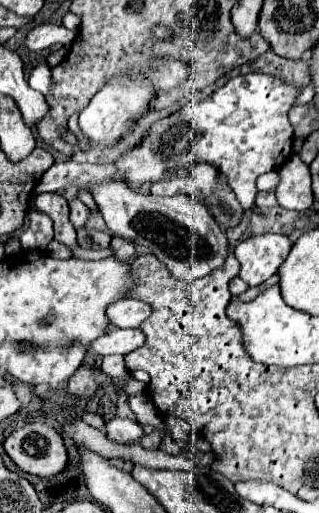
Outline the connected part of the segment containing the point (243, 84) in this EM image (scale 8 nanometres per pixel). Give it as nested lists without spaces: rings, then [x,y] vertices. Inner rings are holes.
[[[240,74],[230,78],[222,88],[214,90],[204,100],[192,100],[180,112],[160,118],[150,126],[146,136],[130,152],[122,154],[110,164],[80,164],[76,160],[66,160],[54,164],[42,174],[30,199],[28,220],[30,226],[20,234],[20,244],[24,250],[46,250],[52,240],[52,220],[36,208],[34,198],[44,192],[56,192],[64,186],[90,186],[110,180],[124,180],[126,184],[138,186],[144,182],[160,182],[168,174],[188,172],[196,164],[212,164],[220,174],[226,176],[228,186],[234,190],[244,210],[250,210],[256,200],[256,178],[270,170],[280,168],[292,154],[292,126],[288,122],[288,112],[296,104],[300,88],[286,84],[282,78],[270,74]]]

